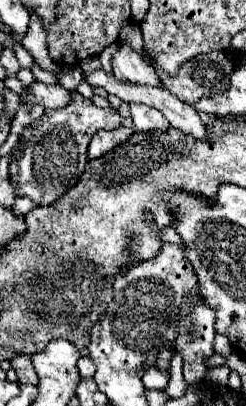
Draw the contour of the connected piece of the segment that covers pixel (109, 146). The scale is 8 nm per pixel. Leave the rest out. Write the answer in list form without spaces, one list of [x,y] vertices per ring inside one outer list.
[[[115,128],[115,130],[101,130],[91,138],[89,144],[89,158],[101,158],[103,154],[107,154],[109,150],[113,150],[115,146],[119,146],[127,136],[131,136],[133,130],[131,128]]]

